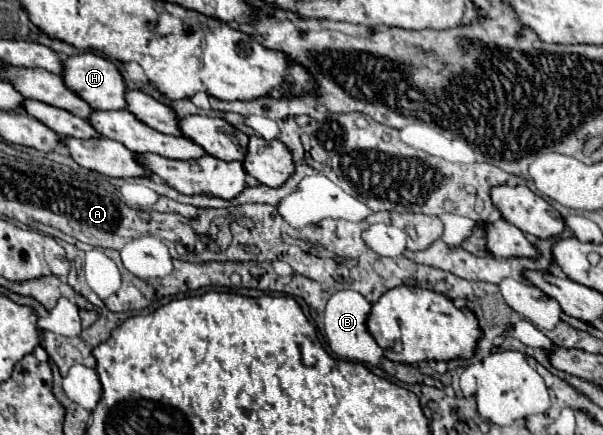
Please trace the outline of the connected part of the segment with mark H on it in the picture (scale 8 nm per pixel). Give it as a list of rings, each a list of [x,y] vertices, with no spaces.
[[[92,51],[76,55],[76,57],[68,57],[64,61],[64,81],[70,89],[74,89],[84,101],[88,101],[94,109],[126,109],[126,101],[124,101],[124,93],[126,93],[126,83],[124,77],[120,73],[120,69],[106,57],[96,55]]]

